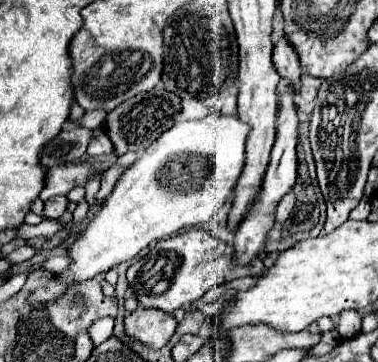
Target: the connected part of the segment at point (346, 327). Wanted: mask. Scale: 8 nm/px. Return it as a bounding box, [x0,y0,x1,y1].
[337,310,361,338]

